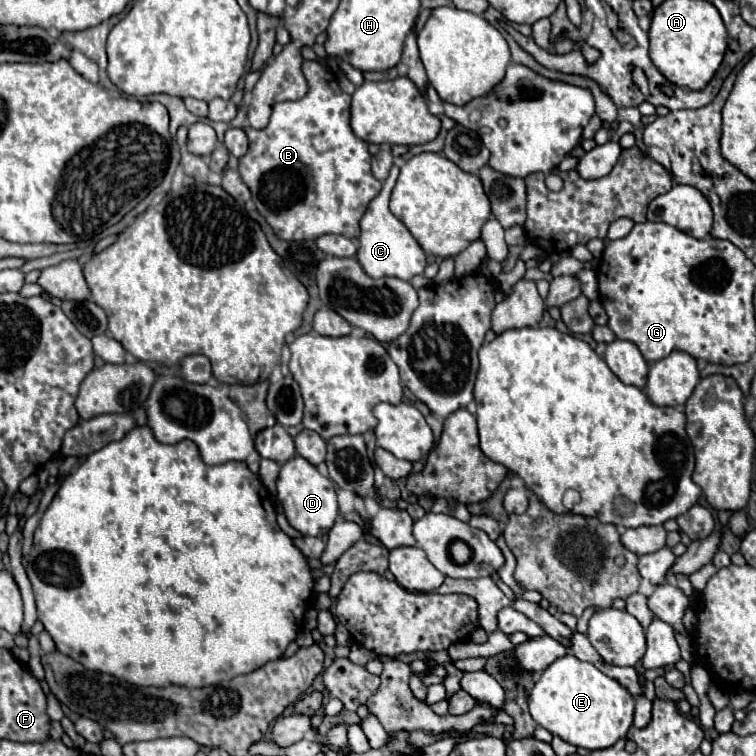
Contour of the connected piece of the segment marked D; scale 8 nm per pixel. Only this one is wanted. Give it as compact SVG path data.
M300 455L292 457L290 461L286 461L280 467L276 499L282 503L288 523L302 535L318 537L318 533L320 533L320 537L322 537L332 529L332 525L338 517L338 503L336 503L336 491L334 491L332 481L328 477L320 475L318 469L314 465L310 465L308 461L304 461L304 457L300 457Z

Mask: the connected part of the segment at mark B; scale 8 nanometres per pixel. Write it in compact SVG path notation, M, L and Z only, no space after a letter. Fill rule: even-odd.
M304 61L302 73L308 81L308 93L296 101L276 103L270 123L264 129L244 125L250 149L240 157L240 175L252 193L258 213L282 241L314 241L320 235L336 233L348 239L360 235L360 219L368 203L380 193L382 183L372 175L368 143L354 135L350 127L350 95L344 93L335 74L318 61Z

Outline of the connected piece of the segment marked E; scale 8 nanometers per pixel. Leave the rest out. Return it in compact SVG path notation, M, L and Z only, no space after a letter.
M564 655L542 673L540 681L530 691L530 715L540 727L566 743L596 751L612 747L626 735L632 725L634 697L592 663L580 661L574 655Z

